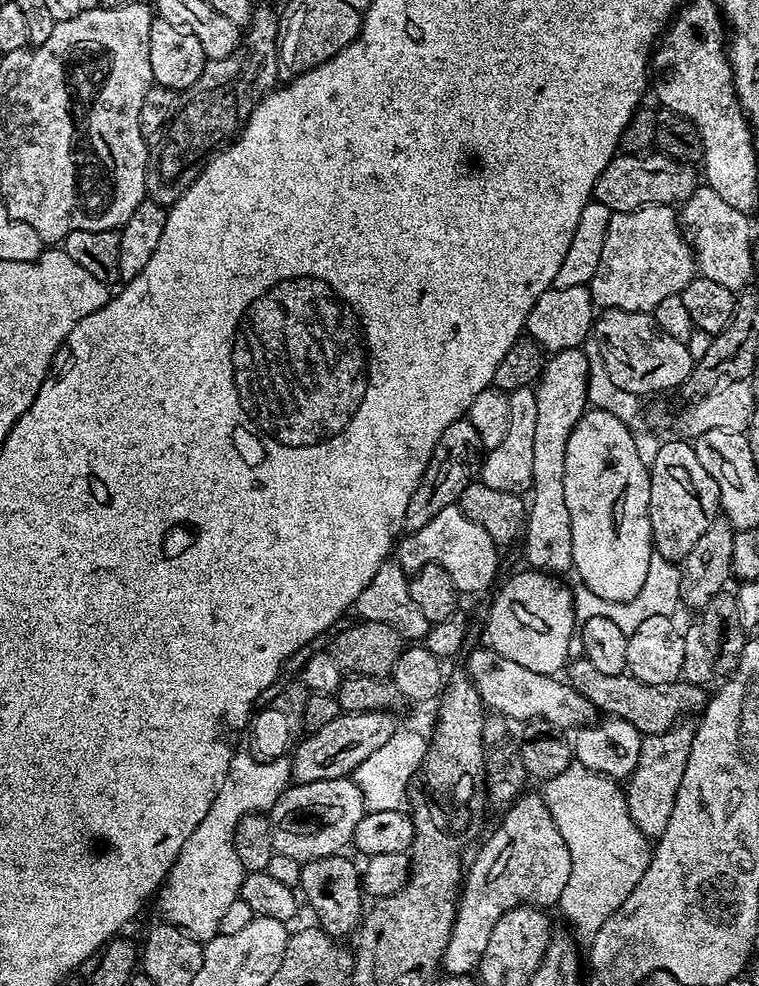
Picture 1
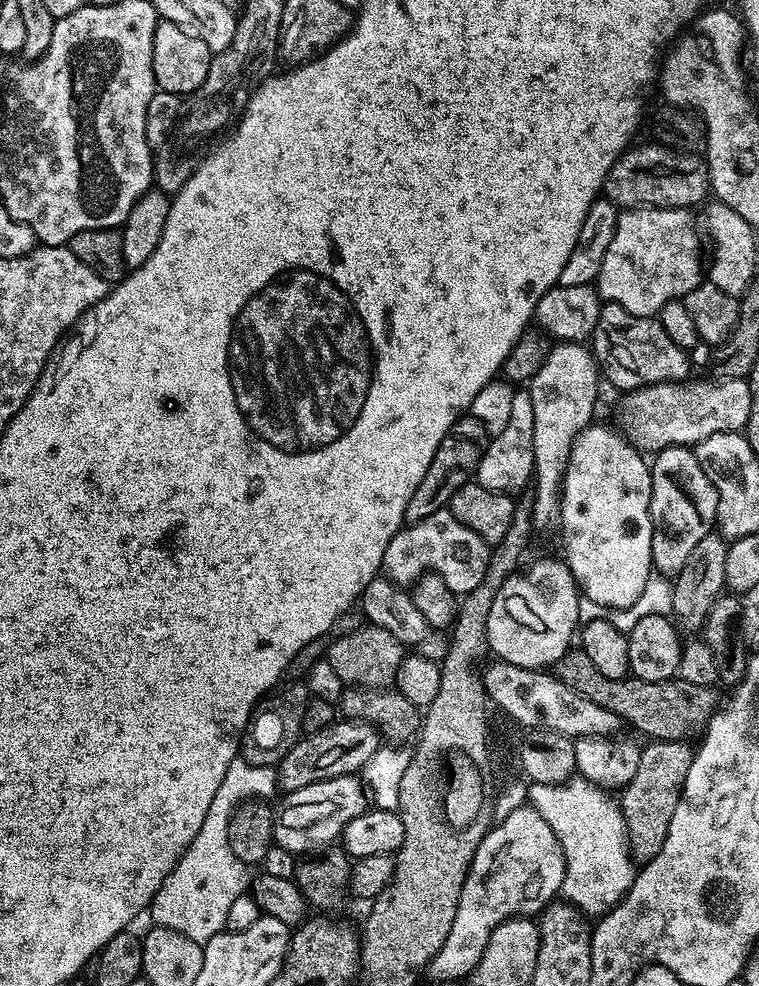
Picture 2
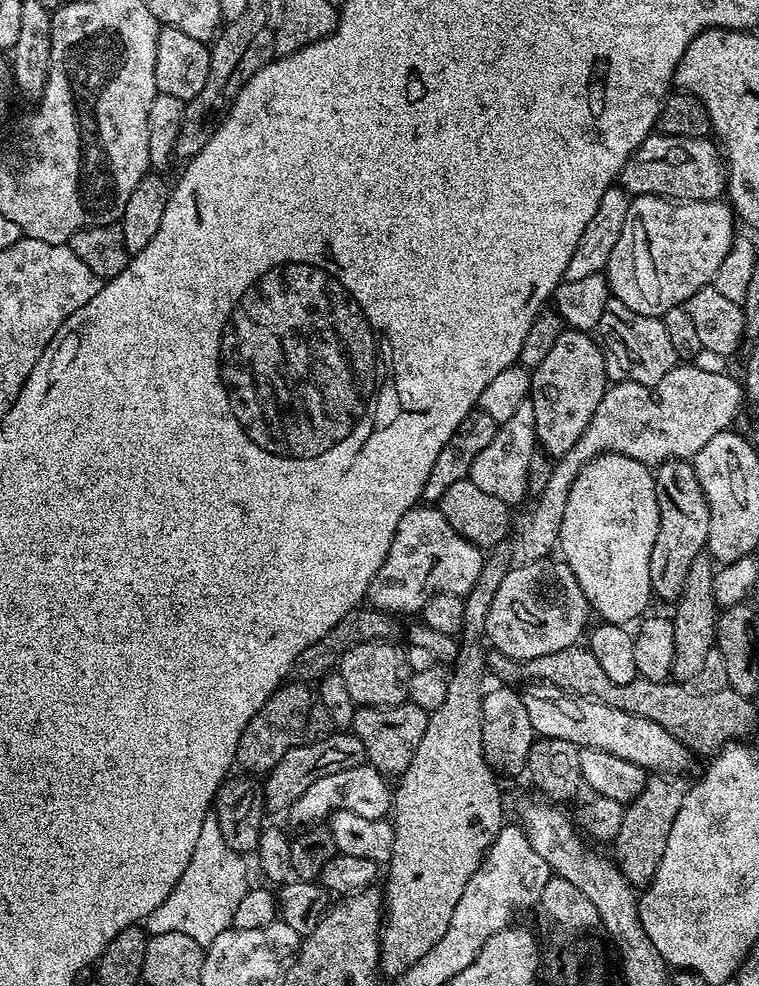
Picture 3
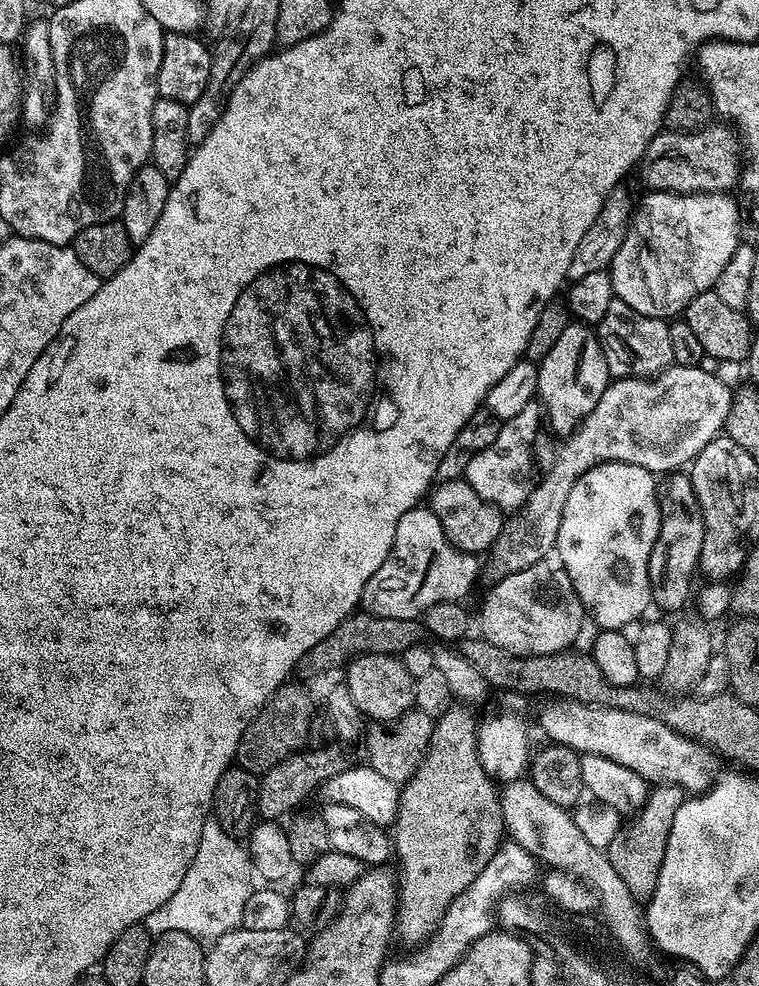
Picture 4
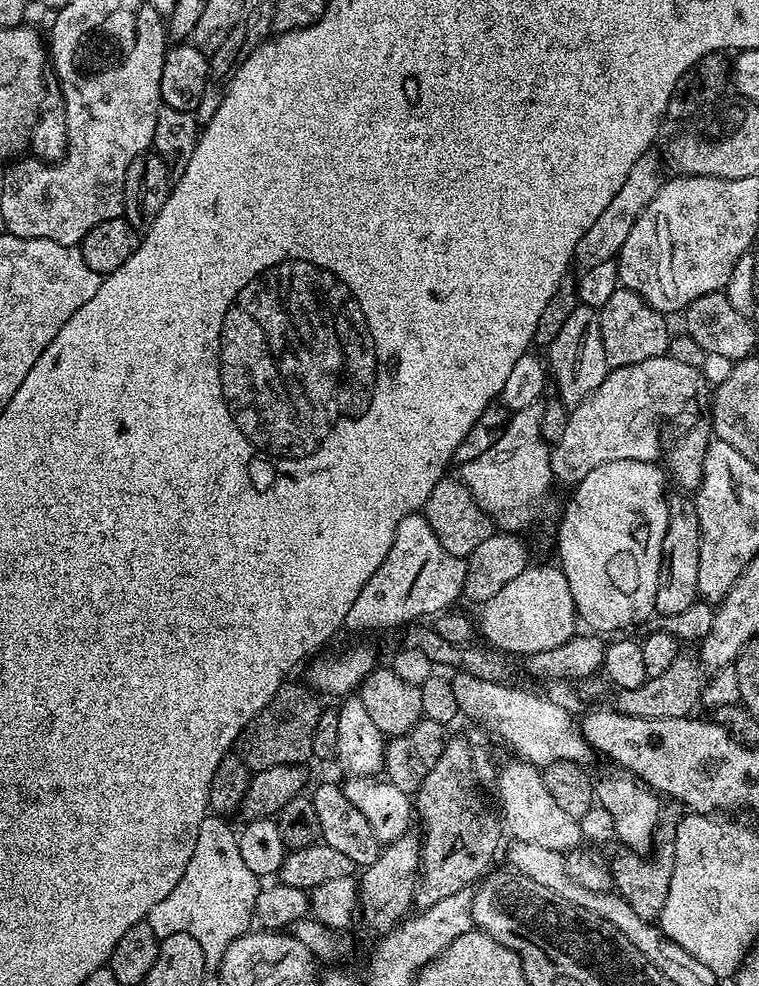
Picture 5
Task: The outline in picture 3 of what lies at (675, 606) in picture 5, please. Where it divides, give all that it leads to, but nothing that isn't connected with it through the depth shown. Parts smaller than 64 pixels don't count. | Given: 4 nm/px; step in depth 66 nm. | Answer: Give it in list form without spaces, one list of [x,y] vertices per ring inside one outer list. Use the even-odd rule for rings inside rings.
[[[669,460],[655,469],[656,501],[658,502],[658,534],[654,538],[654,550],[650,550],[650,586],[657,601],[679,600],[686,586],[686,574],[690,574],[690,562],[705,551],[710,530],[708,503],[702,494],[702,486],[696,477],[696,469],[688,460]]]

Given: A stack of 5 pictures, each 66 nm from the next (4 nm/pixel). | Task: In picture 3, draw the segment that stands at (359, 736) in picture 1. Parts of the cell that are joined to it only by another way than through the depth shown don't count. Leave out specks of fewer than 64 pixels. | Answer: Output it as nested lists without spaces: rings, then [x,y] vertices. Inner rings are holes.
[[[337,730],[325,740],[301,742],[297,748],[291,748],[273,766],[271,772],[263,777],[264,807],[269,813],[288,810],[302,794],[306,794],[308,787],[326,775],[337,774],[339,771],[348,770],[365,763],[364,744],[351,730]]]

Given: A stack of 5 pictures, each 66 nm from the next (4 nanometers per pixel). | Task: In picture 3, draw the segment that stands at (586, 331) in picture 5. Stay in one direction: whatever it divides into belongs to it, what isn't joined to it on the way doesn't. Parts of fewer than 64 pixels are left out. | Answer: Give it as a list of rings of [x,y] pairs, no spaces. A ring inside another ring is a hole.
[[[565,327],[564,332],[558,334],[558,342],[554,342],[550,354],[546,354],[542,366],[538,366],[532,372],[530,399],[534,406],[534,426],[539,447],[549,457],[565,456],[574,446],[574,442],[578,442],[578,438],[582,438],[590,418],[594,418],[594,410],[598,410],[598,402],[602,402],[604,393],[608,391],[609,387],[610,381],[606,374],[602,350],[595,335]]]

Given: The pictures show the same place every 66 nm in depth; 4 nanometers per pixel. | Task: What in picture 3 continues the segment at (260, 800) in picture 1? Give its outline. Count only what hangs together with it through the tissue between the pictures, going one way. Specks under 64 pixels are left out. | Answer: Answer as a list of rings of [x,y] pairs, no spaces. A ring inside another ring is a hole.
[[[209,814],[202,822],[202,834],[198,834],[198,846],[194,846],[194,854],[190,858],[190,866],[178,878],[178,886],[170,890],[166,902],[149,914],[146,931],[149,936],[177,932],[194,938],[194,942],[205,946],[212,944],[218,934],[232,927],[234,912],[238,910],[238,902],[247,894],[250,887],[248,881],[248,864],[243,855],[235,852],[222,838],[222,830],[218,826],[215,815]]]

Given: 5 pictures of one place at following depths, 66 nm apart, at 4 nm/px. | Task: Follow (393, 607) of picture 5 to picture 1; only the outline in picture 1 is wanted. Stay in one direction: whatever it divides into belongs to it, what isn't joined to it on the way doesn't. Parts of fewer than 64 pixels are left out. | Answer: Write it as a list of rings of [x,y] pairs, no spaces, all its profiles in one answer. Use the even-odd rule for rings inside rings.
[[[456,504],[446,506],[446,510],[438,510],[422,530],[401,535],[394,548],[394,560],[405,573],[417,572],[427,564],[437,564],[450,574],[457,593],[484,592],[496,578],[496,566],[500,562],[498,545],[482,530],[482,526],[470,522],[462,514]]]

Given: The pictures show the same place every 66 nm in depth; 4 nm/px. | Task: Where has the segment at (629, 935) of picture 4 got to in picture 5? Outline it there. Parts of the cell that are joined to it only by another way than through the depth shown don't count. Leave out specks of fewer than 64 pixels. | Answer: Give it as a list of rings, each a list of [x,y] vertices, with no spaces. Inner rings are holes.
[[[512,758],[508,765],[499,769],[494,780],[494,786],[498,790],[500,809],[503,823],[507,833],[513,835],[517,841],[533,843],[534,846],[543,846],[547,849],[559,852],[570,852],[583,841],[583,834],[578,820],[564,813],[563,809],[555,803],[550,790],[546,788],[543,771],[539,767],[529,764],[525,760]]]

